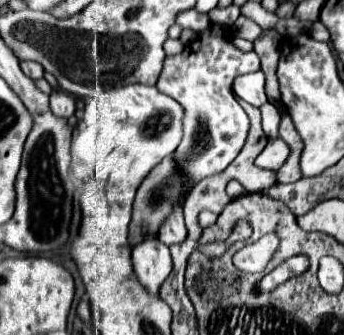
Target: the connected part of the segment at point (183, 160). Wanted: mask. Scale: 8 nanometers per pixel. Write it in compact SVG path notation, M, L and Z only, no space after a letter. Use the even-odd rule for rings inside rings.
M204 35L190 41L178 55L166 57L162 75L156 87L174 97L186 111L184 115L184 139L176 149L178 167L198 183L200 177L208 177L224 171L240 153L246 133L248 115L232 95L232 81L238 75L260 69L260 59L254 51L244 53L230 43L230 37Z

